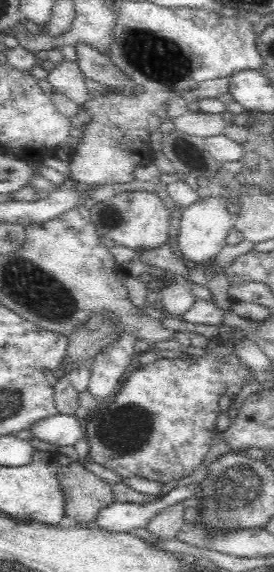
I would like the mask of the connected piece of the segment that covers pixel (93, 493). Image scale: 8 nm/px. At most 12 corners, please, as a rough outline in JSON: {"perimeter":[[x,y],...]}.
{"perimeter":[[79,465],[60,467],[66,521],[92,525],[116,501]]}

